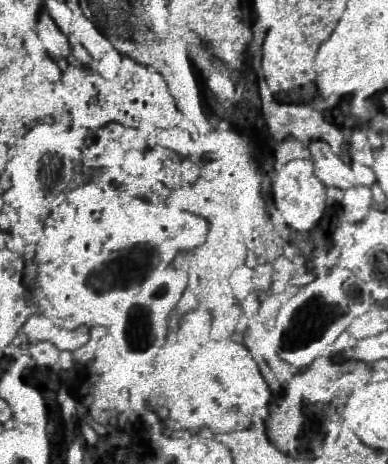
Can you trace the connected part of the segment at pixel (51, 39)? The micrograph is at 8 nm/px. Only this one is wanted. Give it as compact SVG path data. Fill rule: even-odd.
M40 18L40 22L38 22L38 38L46 48L46 54L54 62L62 62L62 60L70 58L68 38L60 32L60 28L50 18Z

